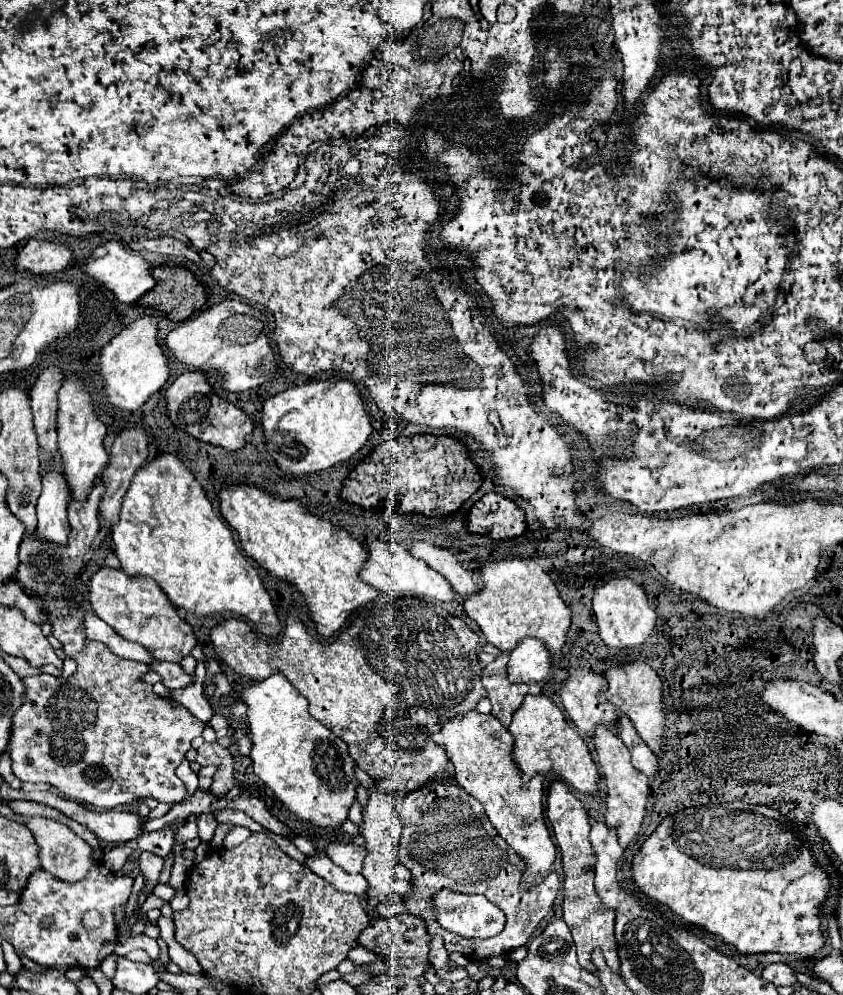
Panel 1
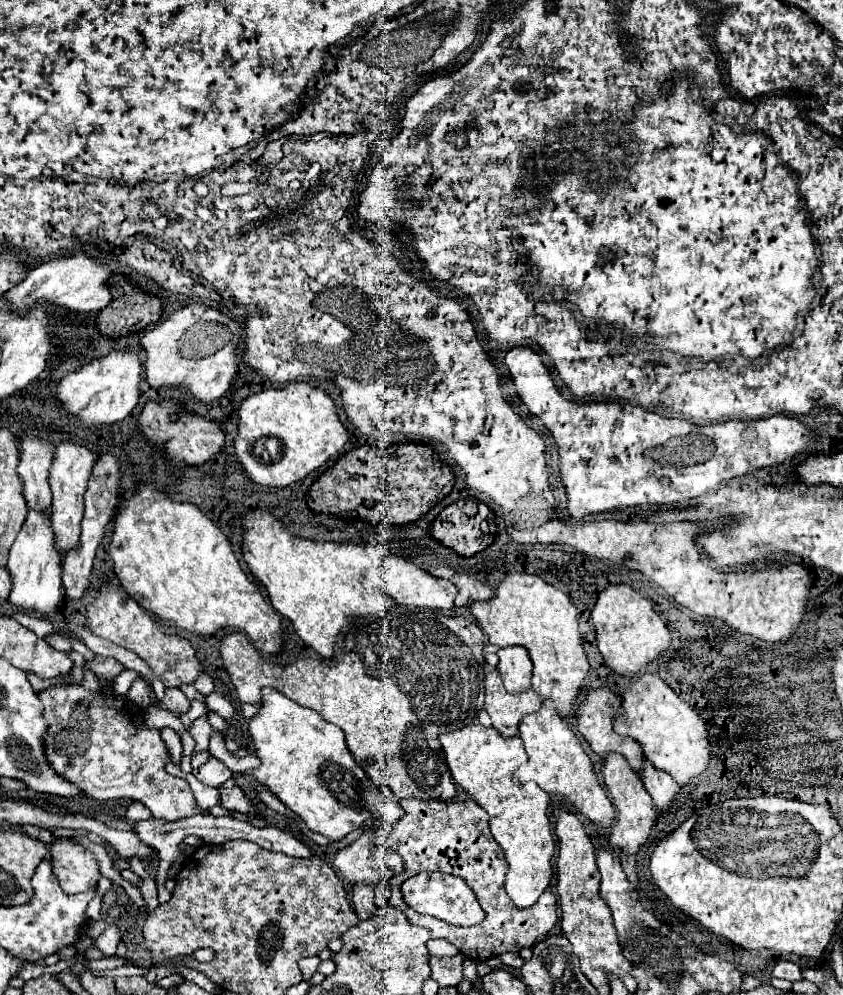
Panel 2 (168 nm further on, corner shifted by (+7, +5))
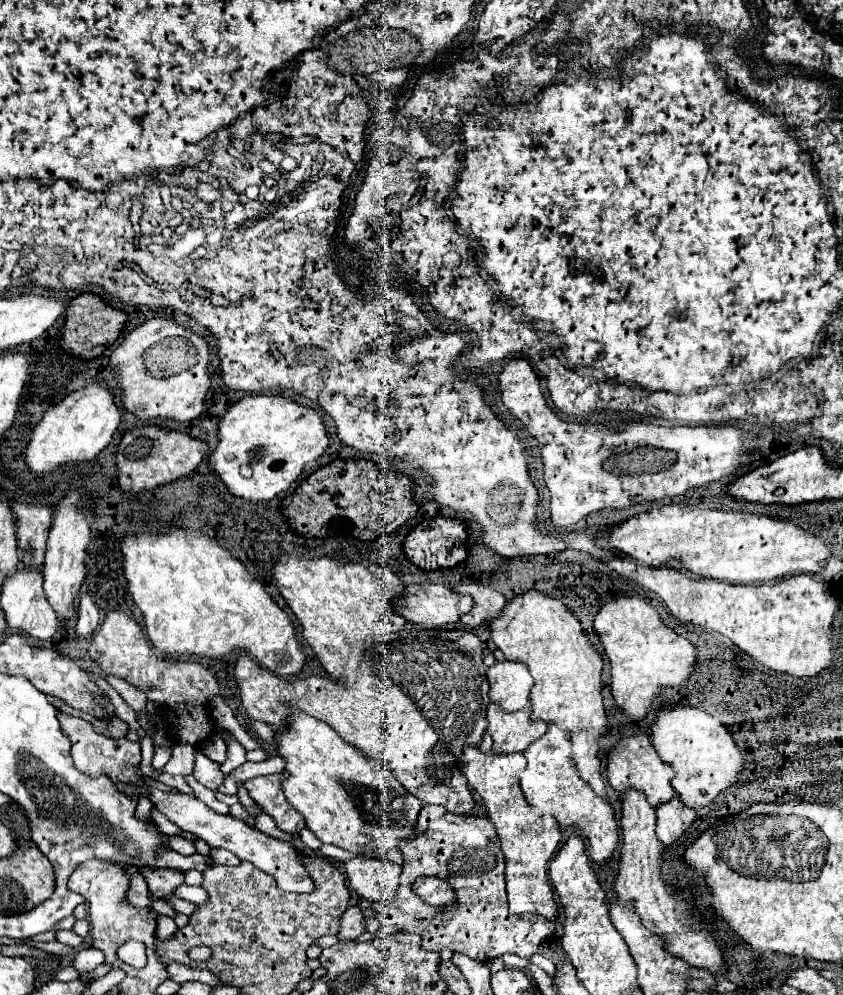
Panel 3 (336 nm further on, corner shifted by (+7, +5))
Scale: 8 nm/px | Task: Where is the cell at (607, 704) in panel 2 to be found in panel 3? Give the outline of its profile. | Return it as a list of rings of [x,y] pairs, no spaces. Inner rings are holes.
[[[635,732],[635,734],[627,734],[627,736],[621,736],[621,742],[617,748],[611,750],[609,754],[609,764],[607,764],[607,778],[609,778],[609,784],[621,794],[625,796],[625,792],[629,790],[639,790],[645,794],[647,802],[657,808],[661,806],[663,802],[669,802],[673,800],[677,794],[671,786],[671,778],[675,776],[675,770],[665,764],[657,750],[653,748],[651,740],[641,734],[641,732]]]

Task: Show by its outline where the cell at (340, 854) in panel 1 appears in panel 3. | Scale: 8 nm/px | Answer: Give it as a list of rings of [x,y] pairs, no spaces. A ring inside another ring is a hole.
[[[357,856],[345,862],[351,888],[365,900],[387,902],[395,900],[399,888],[401,866],[369,856]]]

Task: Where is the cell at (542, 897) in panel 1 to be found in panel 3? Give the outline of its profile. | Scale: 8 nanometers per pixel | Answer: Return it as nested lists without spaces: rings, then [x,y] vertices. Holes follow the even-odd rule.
[[[475,832],[475,848],[467,848],[467,856],[405,856],[403,870],[405,880],[399,888],[397,900],[383,904],[385,908],[377,910],[377,920],[385,932],[405,930],[419,934],[425,942],[425,950],[441,952],[443,948],[449,948],[479,962],[489,962],[503,954],[531,958],[541,940],[551,936],[555,930],[555,924],[543,920],[543,916],[509,914],[505,892],[505,856],[501,852],[497,832]],[[427,874],[443,878],[455,892],[455,902],[439,908],[439,916],[435,916],[437,910],[433,906],[413,894],[413,882]]]

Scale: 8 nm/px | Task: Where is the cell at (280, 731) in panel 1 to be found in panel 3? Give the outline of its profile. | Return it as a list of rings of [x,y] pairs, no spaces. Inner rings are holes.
[[[293,710],[289,726],[277,734],[277,750],[279,756],[287,760],[285,770],[289,772],[289,778],[283,782],[285,798],[305,818],[307,828],[323,844],[339,846],[357,856],[365,856],[369,852],[385,856],[391,848],[397,846],[399,840],[415,836],[415,824],[423,802],[409,794],[395,780],[393,770],[389,766],[383,766],[377,760],[363,756],[355,746],[347,744],[341,736],[337,736],[337,732],[329,724],[315,720],[305,712]]]

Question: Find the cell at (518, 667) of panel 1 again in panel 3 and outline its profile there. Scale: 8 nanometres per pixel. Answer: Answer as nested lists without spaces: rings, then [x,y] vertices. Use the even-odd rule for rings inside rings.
[[[495,662],[487,668],[489,698],[505,712],[517,712],[529,704],[529,690],[533,684],[525,664],[519,662]]]

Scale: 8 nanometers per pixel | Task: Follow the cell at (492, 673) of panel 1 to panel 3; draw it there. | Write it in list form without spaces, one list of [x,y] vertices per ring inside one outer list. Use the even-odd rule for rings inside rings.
[[[489,704],[487,722],[489,734],[493,738],[493,752],[507,754],[507,752],[525,752],[525,748],[541,738],[547,732],[545,724],[533,724],[529,718],[531,708],[519,712],[503,712]]]

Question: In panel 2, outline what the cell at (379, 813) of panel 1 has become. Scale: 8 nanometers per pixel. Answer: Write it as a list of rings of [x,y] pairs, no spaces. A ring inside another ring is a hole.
[[[355,884],[353,886],[353,906],[355,906],[355,912],[359,916],[359,920],[367,920],[375,906],[373,906],[373,884]]]

